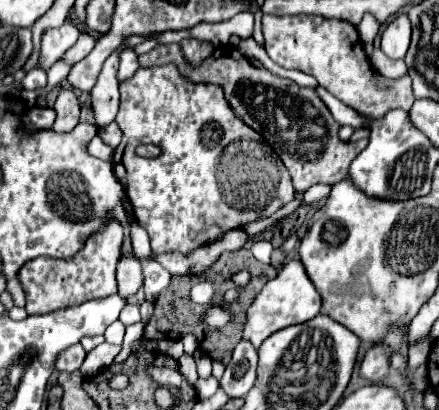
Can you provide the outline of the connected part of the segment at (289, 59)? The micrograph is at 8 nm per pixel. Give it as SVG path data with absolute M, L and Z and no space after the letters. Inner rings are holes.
M264 16L262 32L264 50L276 64L314 76L322 88L364 116L364 128L370 128L368 122L380 120L388 110L402 108L408 112L414 104L410 76L392 80L376 74L350 22L324 16Z

